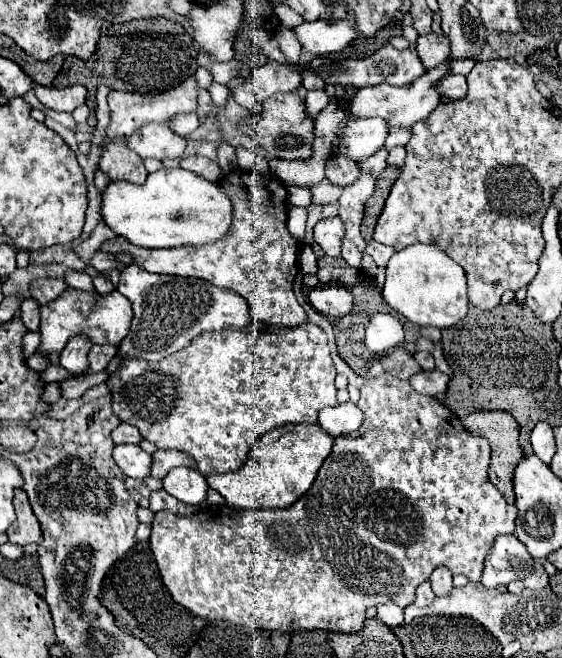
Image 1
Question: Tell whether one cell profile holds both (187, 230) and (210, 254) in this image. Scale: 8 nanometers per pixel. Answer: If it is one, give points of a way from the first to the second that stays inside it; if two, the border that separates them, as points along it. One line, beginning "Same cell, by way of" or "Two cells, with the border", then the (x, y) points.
Two cells, with the border (135, 245), (148, 249), (204, 246), (224, 238), (232, 224), (233, 207), (229, 195), (226, 195), (222, 188)

